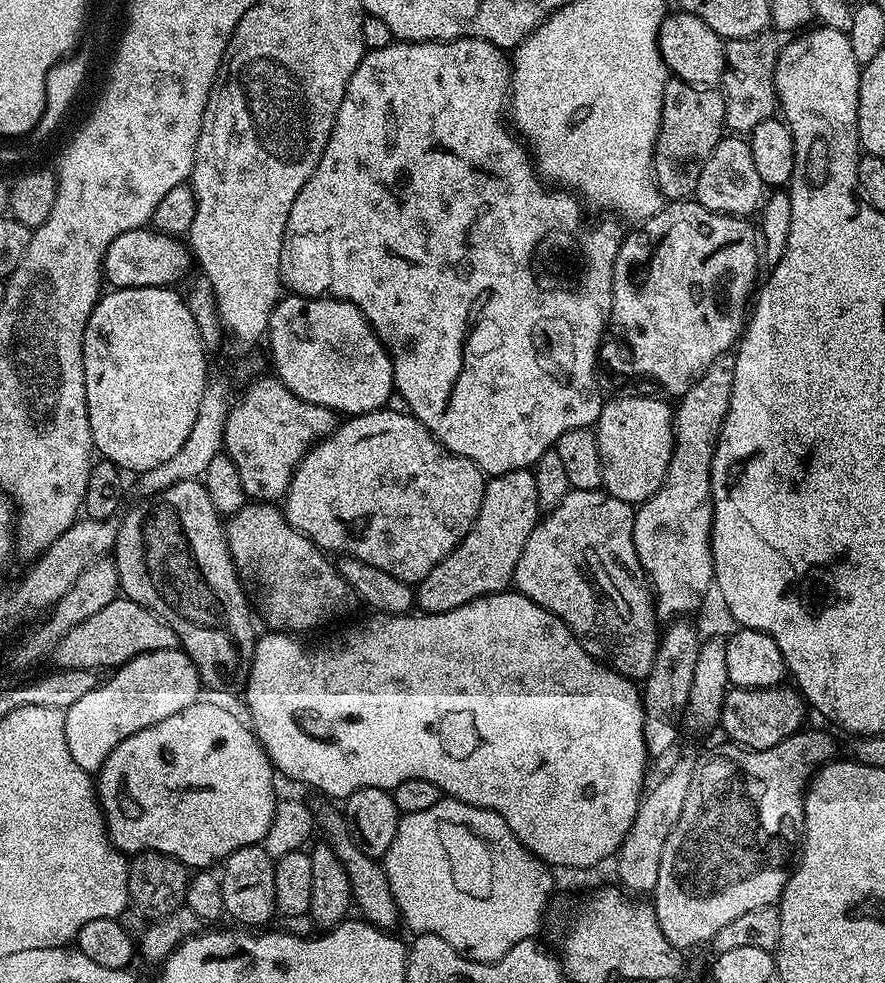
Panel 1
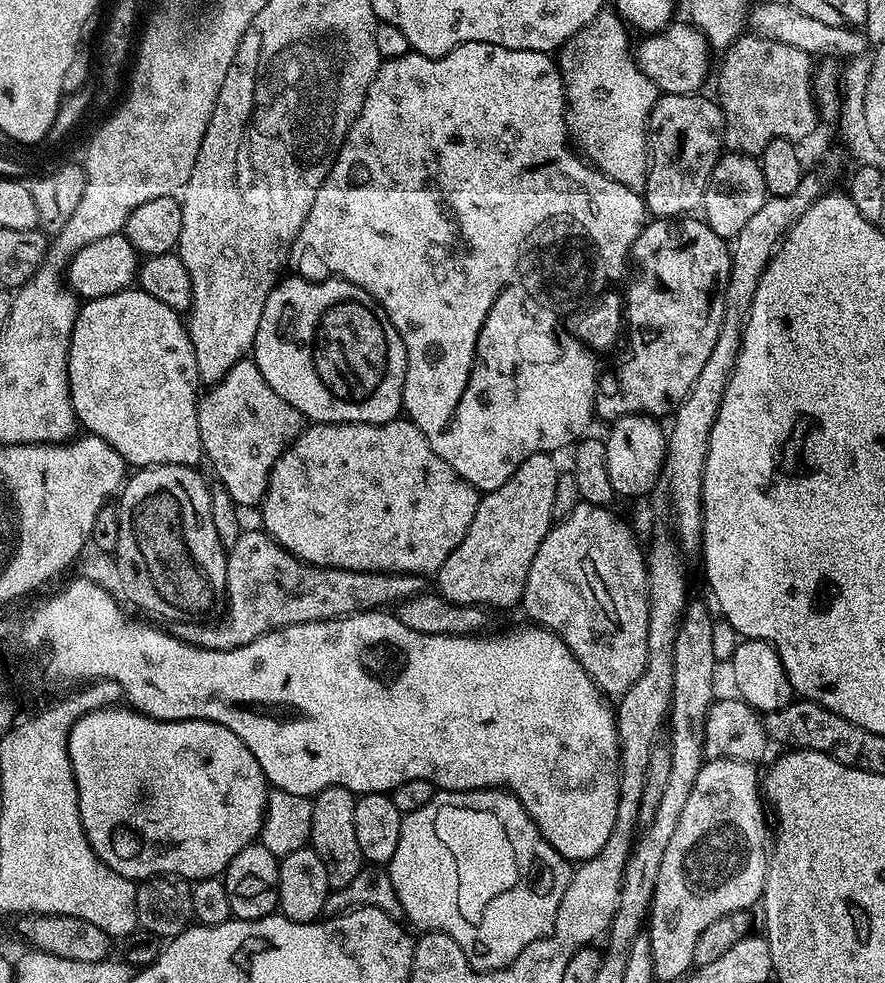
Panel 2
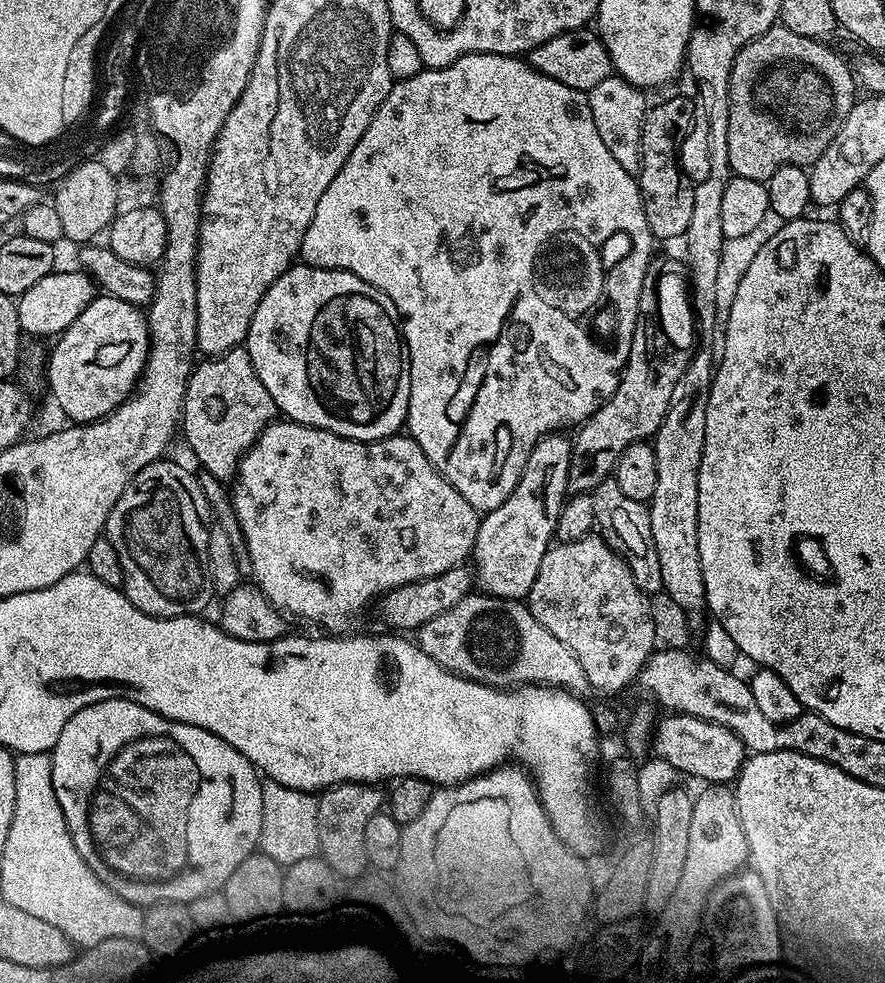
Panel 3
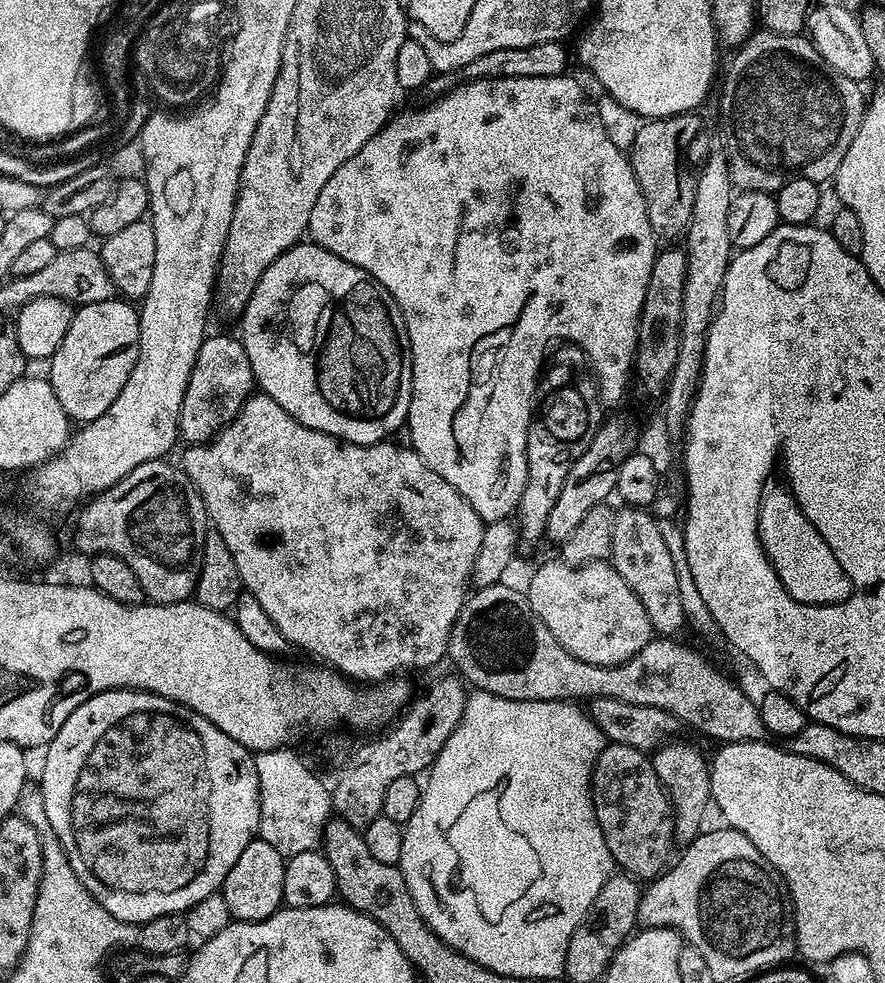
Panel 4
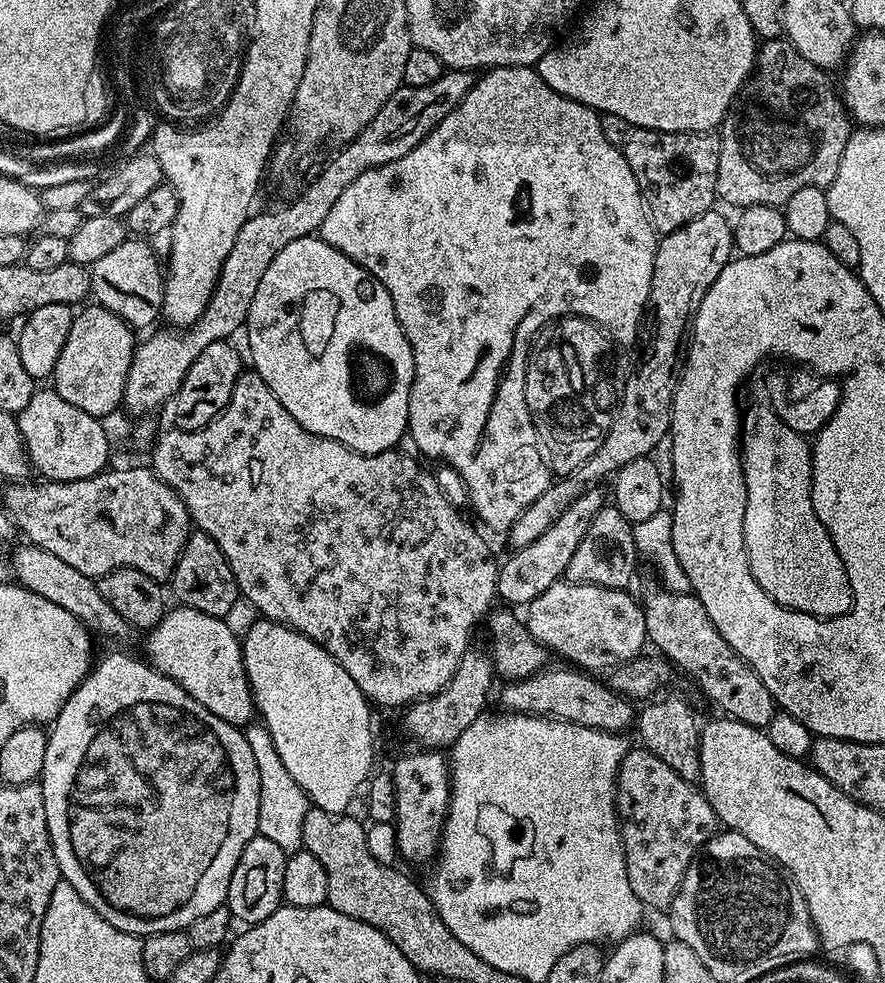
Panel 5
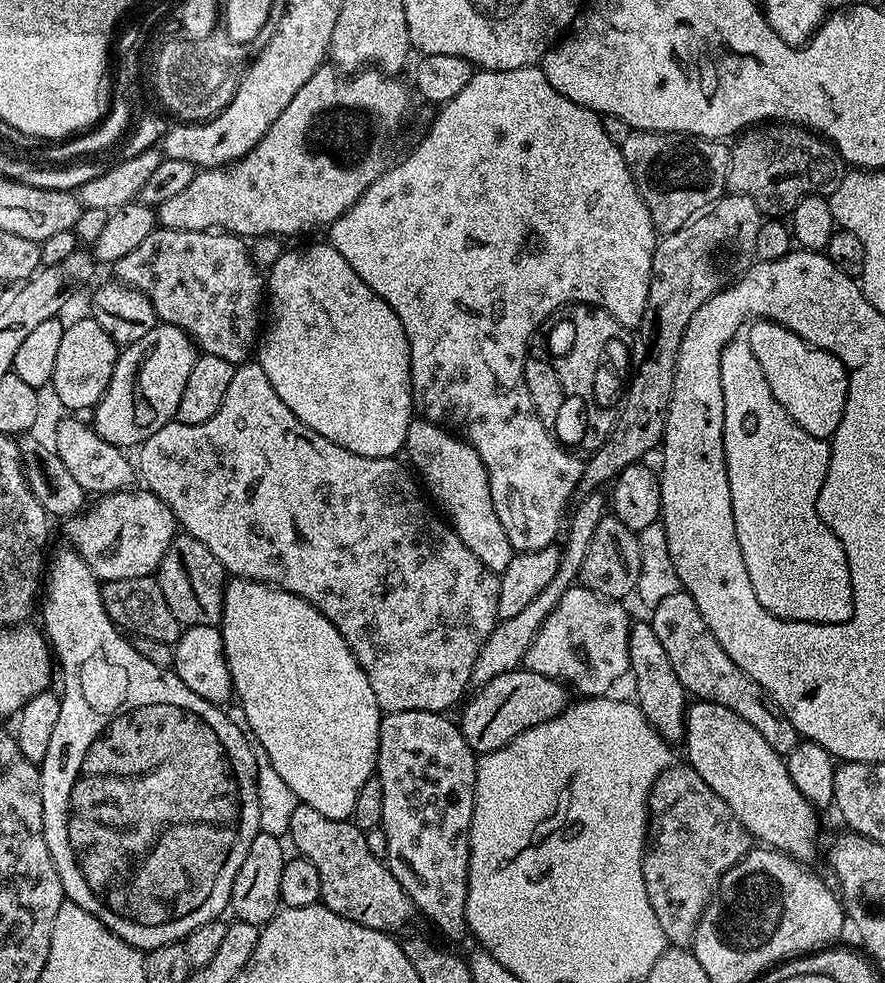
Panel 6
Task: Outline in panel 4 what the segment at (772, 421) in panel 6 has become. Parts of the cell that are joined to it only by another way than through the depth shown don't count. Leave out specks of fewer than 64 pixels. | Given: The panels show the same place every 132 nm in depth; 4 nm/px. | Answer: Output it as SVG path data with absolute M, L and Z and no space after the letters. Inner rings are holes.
M769 487L760 500L760 517L758 518L758 530L760 531L760 544L764 548L764 553L768 555L769 562L774 566L786 594L794 598L800 604L841 604L843 600L852 597L853 586L846 570L842 570L842 562L834 558L834 550L826 546L826 538L814 530L810 518L802 514L798 502L793 498L787 487Z

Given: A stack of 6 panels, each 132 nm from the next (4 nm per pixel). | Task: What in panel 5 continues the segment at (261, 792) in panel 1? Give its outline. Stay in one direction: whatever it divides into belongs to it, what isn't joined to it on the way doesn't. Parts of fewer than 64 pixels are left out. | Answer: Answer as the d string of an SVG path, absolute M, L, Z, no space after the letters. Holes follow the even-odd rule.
M112 652L101 660L99 657L93 663L88 677L74 690L74 694L70 694L70 698L50 725L46 762L39 785L44 791L48 833L62 879L74 886L74 890L78 890L78 894L82 894L82 898L86 898L86 902L90 902L90 906L94 906L94 910L98 910L98 914L102 914L102 918L110 922L110 926L143 938L159 932L186 930L190 922L194 922L194 918L210 914L210 910L221 907L227 901L234 866L238 866L242 850L246 850L248 843L260 830L260 783L258 766L243 731L237 725L228 724L210 714L210 710L206 710L206 706L202 706L191 694L185 692L182 685L157 672L143 659L140 660L123 656L120 652Z

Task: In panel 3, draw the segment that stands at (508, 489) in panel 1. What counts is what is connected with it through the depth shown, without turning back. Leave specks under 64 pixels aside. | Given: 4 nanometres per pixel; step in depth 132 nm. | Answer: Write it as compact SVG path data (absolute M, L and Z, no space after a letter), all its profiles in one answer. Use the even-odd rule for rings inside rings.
M539 440L514 490L500 506L481 515L470 553L470 568L479 591L489 596L524 600L534 586L538 566L542 566L542 558L553 543L558 514L569 495L568 467L572 464L572 450L562 448L552 450L552 442Z

